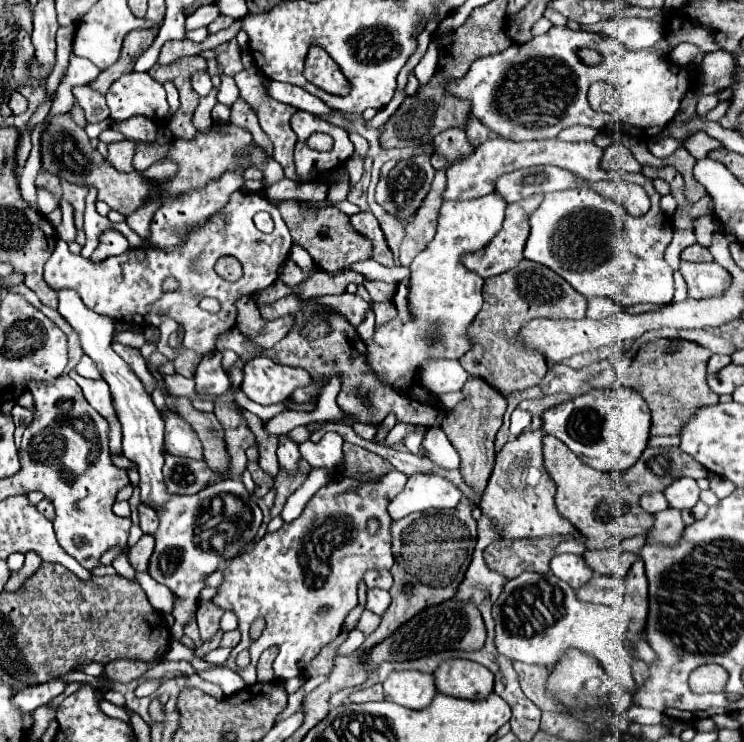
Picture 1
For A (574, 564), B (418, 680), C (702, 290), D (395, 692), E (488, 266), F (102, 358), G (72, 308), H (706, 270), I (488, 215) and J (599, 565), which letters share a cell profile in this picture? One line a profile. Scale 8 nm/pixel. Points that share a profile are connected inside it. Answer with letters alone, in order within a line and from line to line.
A
B D
C H
E
F G
I
J

